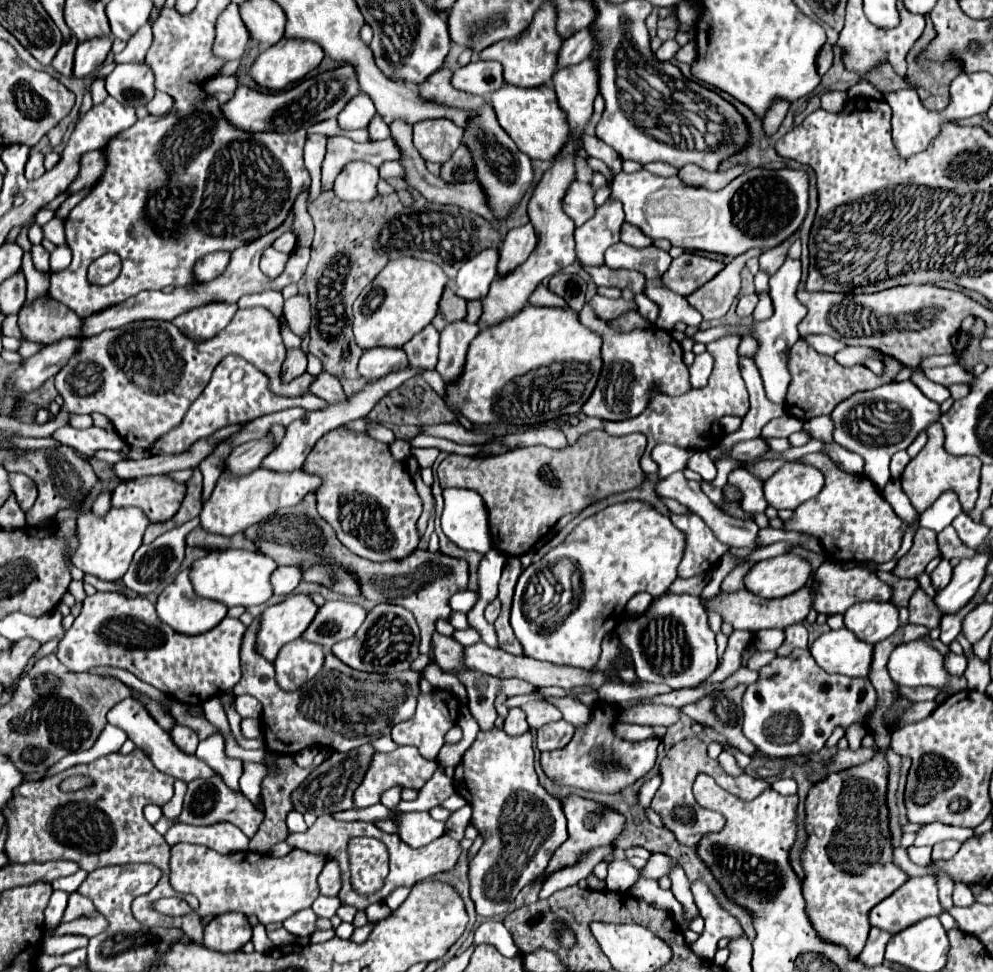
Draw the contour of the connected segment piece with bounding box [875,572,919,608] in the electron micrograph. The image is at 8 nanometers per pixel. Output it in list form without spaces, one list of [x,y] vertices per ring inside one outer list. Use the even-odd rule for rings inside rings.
[[[875,572],[885,584],[889,584],[889,586],[893,586],[891,590],[893,590],[893,596],[891,596],[891,602],[893,604],[897,604],[897,606],[905,606],[907,608],[907,602],[909,602],[909,598],[911,598],[911,594],[919,588],[919,584],[917,584],[917,580],[903,580],[903,578],[897,578],[895,574],[891,574],[891,572]]]

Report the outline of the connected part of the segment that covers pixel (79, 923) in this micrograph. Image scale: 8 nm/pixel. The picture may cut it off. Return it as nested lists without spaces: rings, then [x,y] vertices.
[[[99,914],[97,918],[79,918],[79,920],[61,924],[61,926],[55,930],[55,936],[61,936],[61,934],[77,934],[77,936],[93,938],[93,936],[97,936],[101,930],[105,930],[105,918],[101,918],[101,914]]]

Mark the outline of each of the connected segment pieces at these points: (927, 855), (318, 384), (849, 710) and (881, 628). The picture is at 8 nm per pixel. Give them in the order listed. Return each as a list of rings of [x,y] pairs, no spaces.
[[[911,846],[909,848],[909,858],[919,864],[919,866],[927,866],[931,862],[931,848],[925,846],[925,848],[917,848],[917,846]]]
[[[321,372],[319,376],[315,376],[315,380],[309,386],[309,392],[323,398],[325,402],[341,402],[341,398],[345,398],[345,392],[339,380],[327,372]]]
[[[793,650],[791,656],[775,658],[769,666],[759,670],[759,680],[747,686],[743,694],[743,734],[767,756],[771,758],[793,758],[807,756],[811,752],[819,752],[827,738],[831,736],[835,726],[847,728],[855,720],[867,726],[873,706],[877,704],[877,692],[871,682],[861,682],[859,678],[845,678],[841,674],[825,674],[821,670],[809,650]]]
[[[861,602],[845,612],[845,626],[863,642],[877,644],[899,628],[899,610],[891,602]]]

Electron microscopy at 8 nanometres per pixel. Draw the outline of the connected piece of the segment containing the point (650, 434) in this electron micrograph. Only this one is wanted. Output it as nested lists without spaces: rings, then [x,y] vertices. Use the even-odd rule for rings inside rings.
[[[723,336],[715,342],[707,344],[707,350],[715,358],[715,366],[709,378],[709,384],[701,390],[689,390],[677,398],[665,398],[665,394],[653,394],[653,402],[649,402],[647,410],[633,420],[625,422],[607,422],[605,430],[611,436],[623,436],[629,432],[641,432],[647,436],[647,448],[641,458],[641,468],[649,472],[657,472],[657,464],[651,458],[651,450],[657,444],[673,444],[679,448],[691,450],[705,450],[721,440],[721,416],[733,414],[741,416],[749,411],[749,394],[745,382],[739,372],[739,358],[737,358],[739,336]]]

